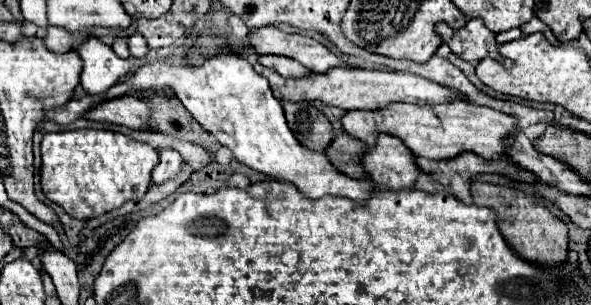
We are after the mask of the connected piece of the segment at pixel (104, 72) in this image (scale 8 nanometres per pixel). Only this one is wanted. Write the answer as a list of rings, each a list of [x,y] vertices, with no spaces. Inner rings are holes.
[[[87,36],[77,40],[73,50],[83,60],[81,86],[87,94],[103,94],[107,92],[119,78],[131,74],[133,66],[127,60],[115,56],[111,46],[103,44],[95,36]]]

